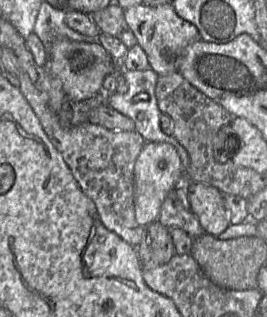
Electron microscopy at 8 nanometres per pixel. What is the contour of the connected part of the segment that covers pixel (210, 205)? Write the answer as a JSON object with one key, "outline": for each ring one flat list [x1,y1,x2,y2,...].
{"outline":[[188,182,187,197,190,210,198,218,205,233,217,236,231,225,224,205,224,194,217,188]]}

